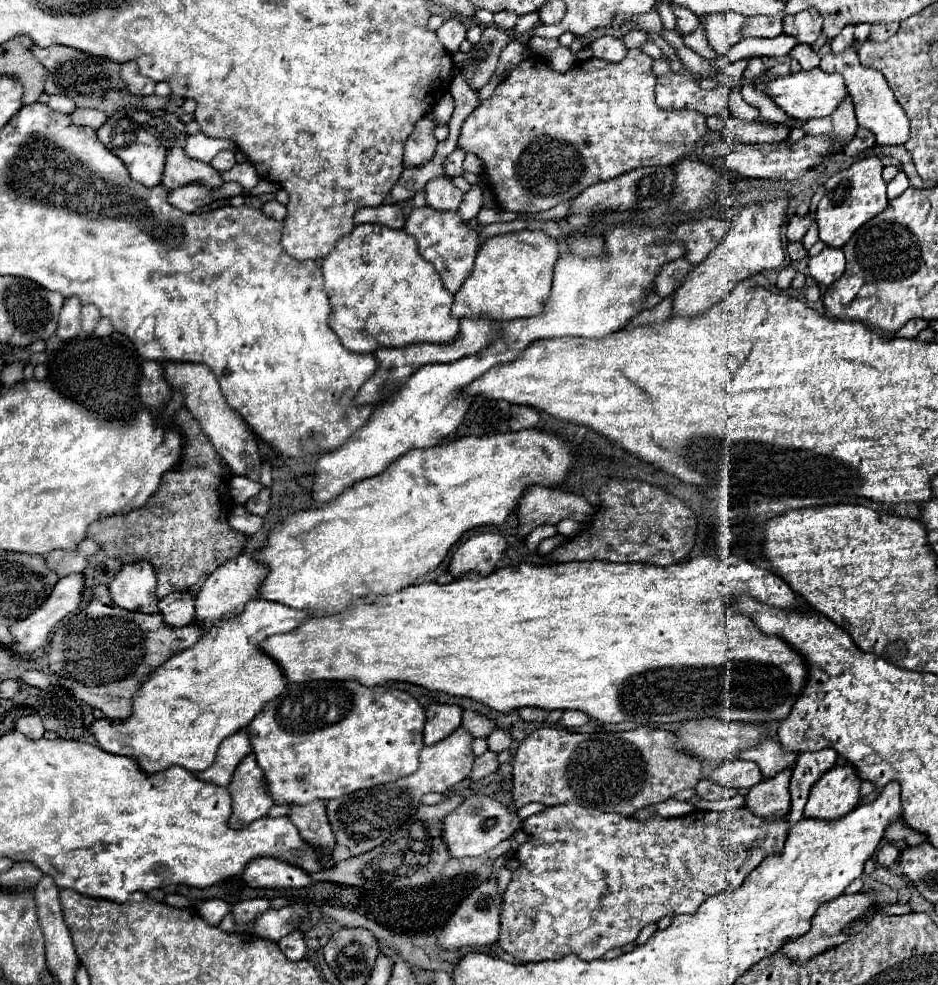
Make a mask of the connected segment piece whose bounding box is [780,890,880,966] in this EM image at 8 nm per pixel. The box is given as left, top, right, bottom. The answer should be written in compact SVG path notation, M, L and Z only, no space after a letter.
M866 890L866 892L858 892L854 896L838 896L826 904L822 904L822 908L818 908L818 916L814 916L812 920L812 928L792 940L786 940L786 944L780 948L782 954L786 954L788 960L792 960L794 964L808 964L814 956L822 954L828 948L836 948L840 944L844 944L846 940L850 940L852 936L856 936L858 932L864 930L866 924L870 924L872 916L878 912L880 902L878 902L878 892L876 890Z

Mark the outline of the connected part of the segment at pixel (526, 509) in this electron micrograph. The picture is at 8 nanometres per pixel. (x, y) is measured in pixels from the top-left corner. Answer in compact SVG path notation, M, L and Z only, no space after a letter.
M530 486L524 496L516 504L516 514L518 514L518 538L526 538L536 526L542 524L558 524L564 518L574 518L576 522L586 522L594 514L594 506L590 506L582 496L570 494L562 488L546 488L546 486Z

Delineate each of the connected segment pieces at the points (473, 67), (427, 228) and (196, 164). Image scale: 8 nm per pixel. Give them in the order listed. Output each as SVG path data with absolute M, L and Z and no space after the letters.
M486 26L480 42L466 54L466 62L460 68L460 74L470 84L470 88L478 90L492 78L498 62L500 50L510 42L508 32L498 26Z
M422 206L422 208L414 208L408 218L406 218L406 226L404 230L416 238L418 242L418 250L422 254L424 260L428 260L442 276L446 290L450 292L458 292L458 288L462 286L462 282L470 276L472 272L472 264L478 252L478 242L480 236L474 228L470 228L462 216L458 214L458 210L434 210L430 206Z
M180 146L168 148L166 150L166 166L162 172L162 184L168 190L174 190L178 186L186 186L192 182L200 182L208 188L216 188L224 180L210 164L186 156L184 148L180 148Z

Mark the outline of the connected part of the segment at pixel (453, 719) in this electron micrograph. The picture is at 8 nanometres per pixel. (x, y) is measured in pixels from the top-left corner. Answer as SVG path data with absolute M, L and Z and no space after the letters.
M432 704L426 712L426 728L424 728L424 744L434 744L444 740L452 730L456 730L462 722L462 708L450 704Z

